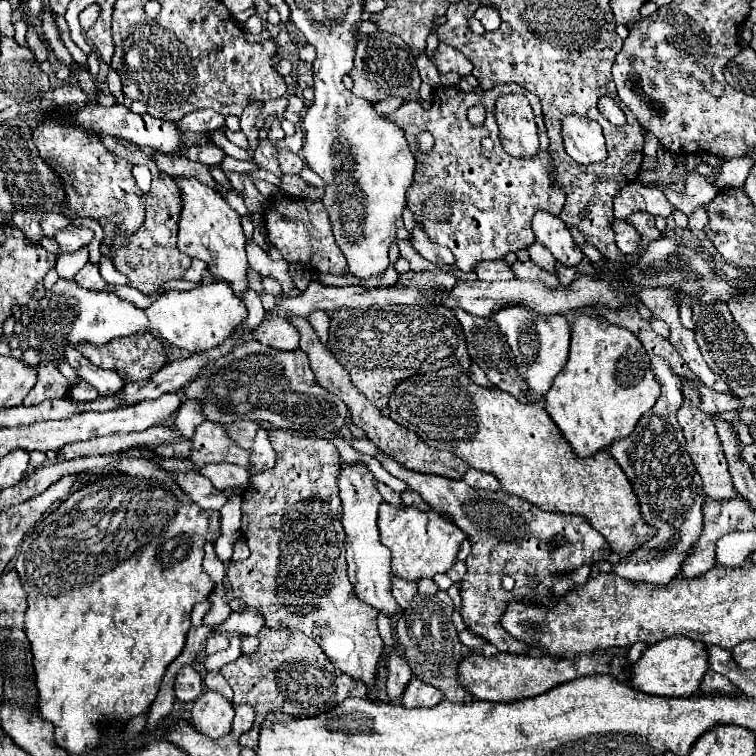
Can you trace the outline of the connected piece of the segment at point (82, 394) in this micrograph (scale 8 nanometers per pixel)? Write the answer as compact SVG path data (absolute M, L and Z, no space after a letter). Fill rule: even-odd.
M80 381L74 388L70 389L70 394L79 402L90 402L97 399L98 392L94 389L86 389L88 387L85 381Z

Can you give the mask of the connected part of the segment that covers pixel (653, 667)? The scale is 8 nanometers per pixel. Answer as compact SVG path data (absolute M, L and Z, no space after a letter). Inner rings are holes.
M670 636L642 652L642 656L632 664L632 676L628 684L634 690L654 696L692 696L698 692L706 670L708 654L704 654L704 644L680 636Z

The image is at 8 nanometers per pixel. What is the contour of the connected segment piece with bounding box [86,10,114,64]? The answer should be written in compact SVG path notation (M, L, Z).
M102 10L102 14L98 16L98 20L94 22L94 26L90 26L86 30L86 38L88 42L94 46L94 50L98 52L100 60L110 64L112 60L112 30L110 30L110 18L106 16L106 12Z

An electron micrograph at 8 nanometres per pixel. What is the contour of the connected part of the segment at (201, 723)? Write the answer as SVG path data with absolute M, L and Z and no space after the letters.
M206 690L202 696L194 700L192 726L212 740L222 738L232 730L232 718L234 718L232 704L218 692Z

